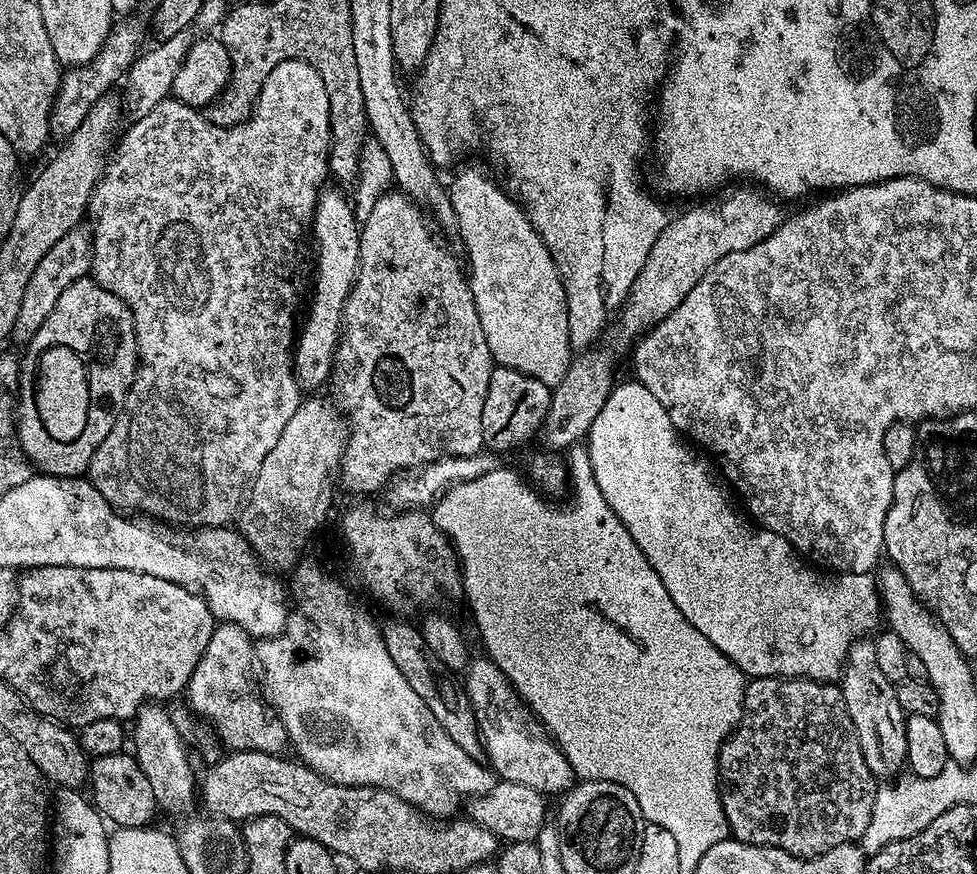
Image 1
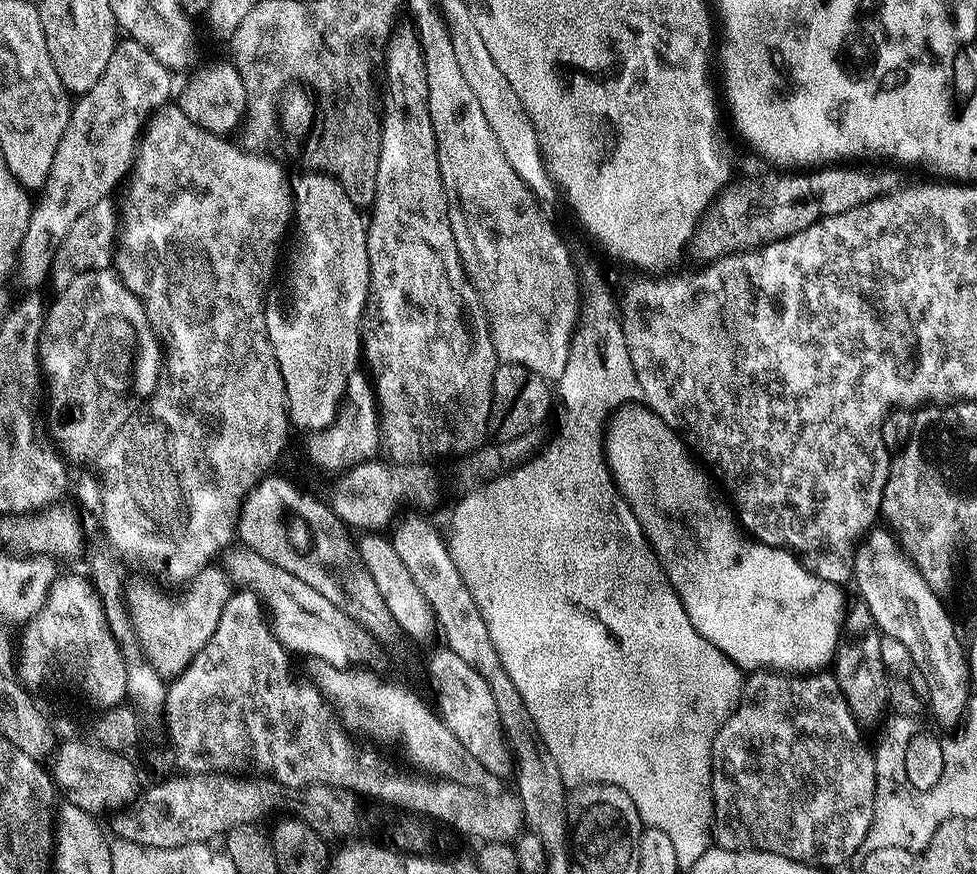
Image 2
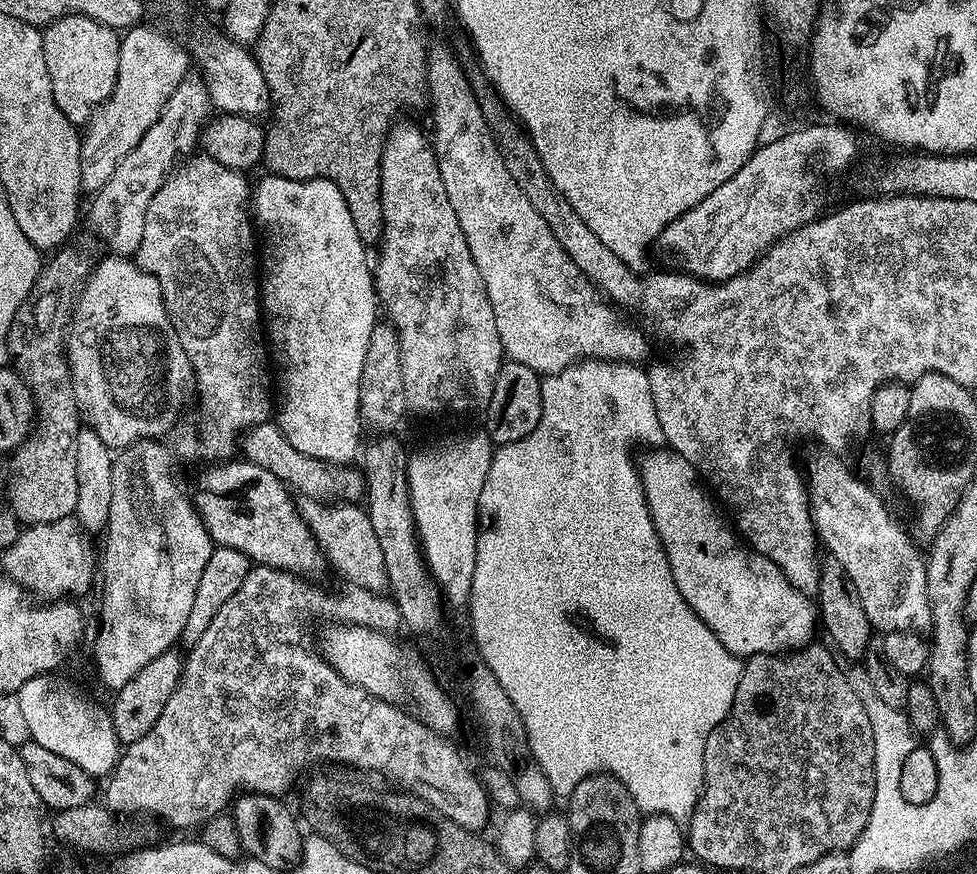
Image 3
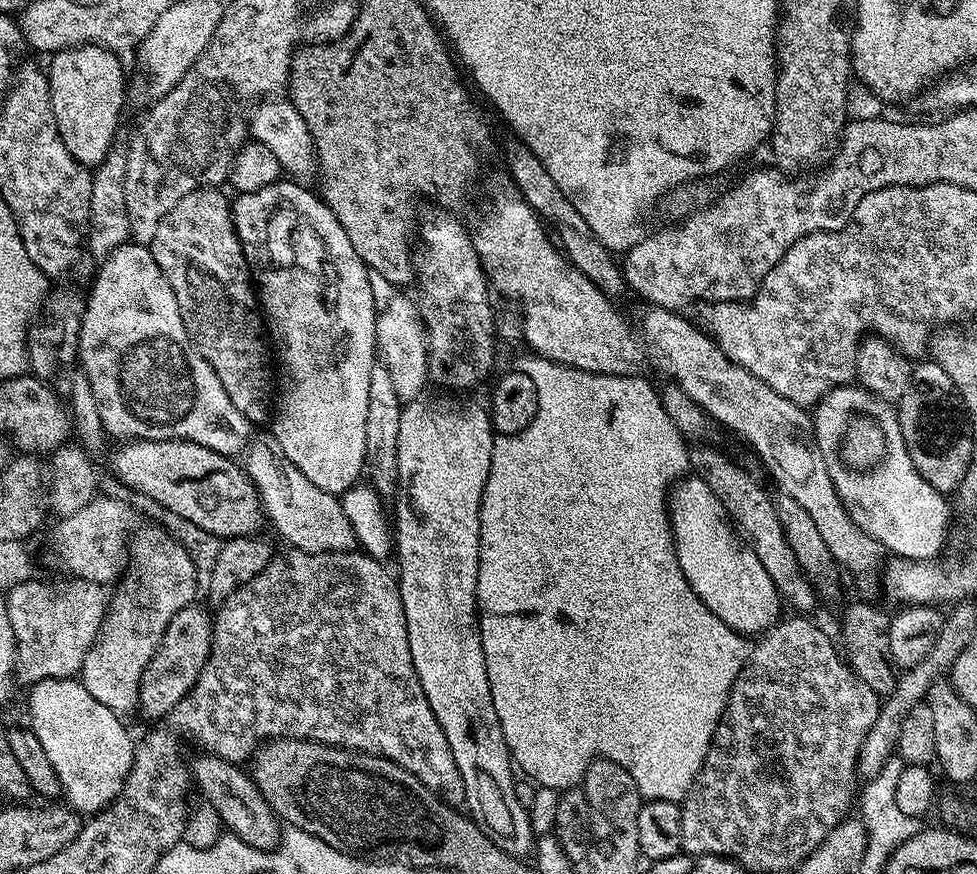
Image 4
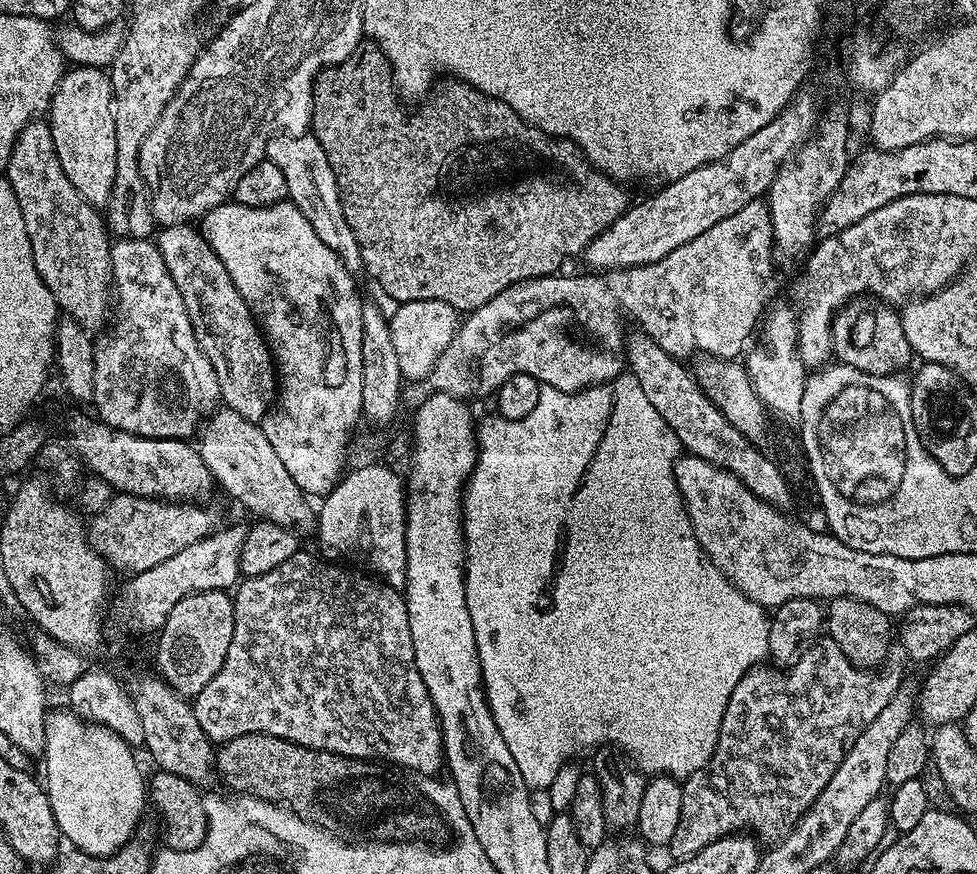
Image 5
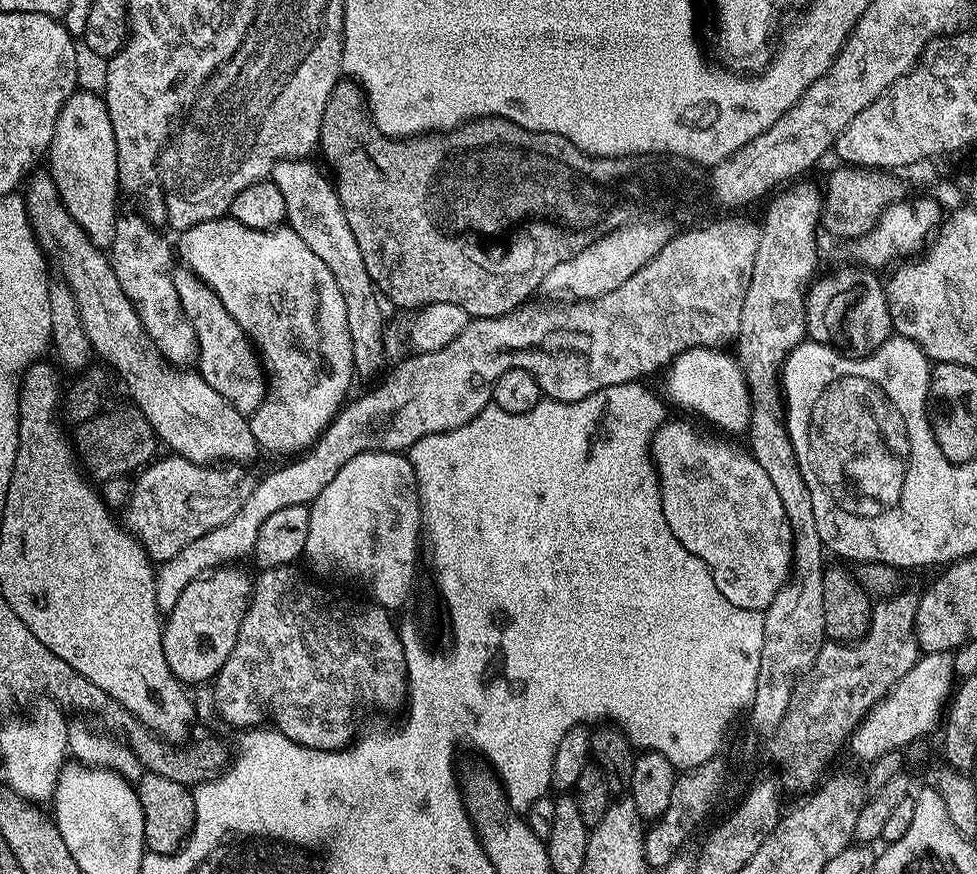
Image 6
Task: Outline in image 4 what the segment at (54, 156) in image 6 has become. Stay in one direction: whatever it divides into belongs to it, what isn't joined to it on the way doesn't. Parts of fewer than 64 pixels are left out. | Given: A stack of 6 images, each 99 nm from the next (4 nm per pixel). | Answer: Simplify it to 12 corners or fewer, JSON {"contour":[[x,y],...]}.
{"contour":[[86,44],[46,64],[66,150],[92,170],[113,151],[124,68]]}

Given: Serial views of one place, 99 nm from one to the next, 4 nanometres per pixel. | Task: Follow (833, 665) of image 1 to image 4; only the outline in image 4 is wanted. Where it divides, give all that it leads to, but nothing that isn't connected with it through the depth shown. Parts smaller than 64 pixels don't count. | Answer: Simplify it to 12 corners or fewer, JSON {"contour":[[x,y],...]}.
{"contour":[[701,476],[668,493],[678,564],[726,626],[752,638],[780,592]]}

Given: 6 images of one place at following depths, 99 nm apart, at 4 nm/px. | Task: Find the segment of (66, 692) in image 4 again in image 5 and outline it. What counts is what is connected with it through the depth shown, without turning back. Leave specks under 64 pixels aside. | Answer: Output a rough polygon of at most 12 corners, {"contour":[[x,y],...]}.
{"contour":[[49,711],[50,810],[75,851],[135,837],[146,776],[133,745]]}

